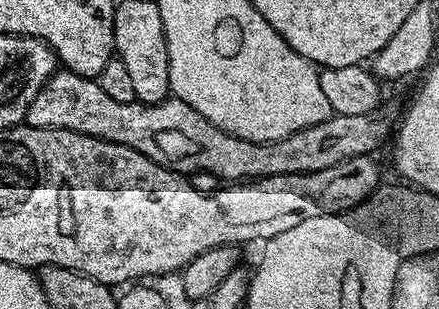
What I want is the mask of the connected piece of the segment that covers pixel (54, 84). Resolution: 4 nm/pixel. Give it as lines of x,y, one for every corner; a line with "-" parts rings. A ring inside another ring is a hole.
66,68
56,69
41,92
33,96
33,104
29,104
26,125
42,130
68,130
85,136
99,138
102,142
121,144
125,148
133,148
133,152
141,152
149,160
161,164
167,170
174,170
176,174
192,176
204,170
215,178
224,178
224,183
239,184
244,180
258,180
269,176
285,176
286,174
304,174
305,172
321,172
321,168
333,168
333,164
341,164
345,160
353,160
353,156
374,155
375,149
383,141
390,139
393,134
393,122
376,112
363,116
347,116
332,113
321,124
307,126
303,130
293,132
281,140
272,142
256,142
254,138
235,138
229,132
217,128
201,112
189,108
180,98
169,96
163,102
144,106
142,102
121,104
112,100
104,90
99,87
98,81
74,74

